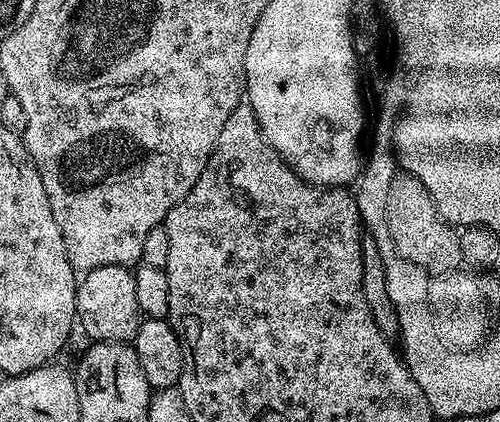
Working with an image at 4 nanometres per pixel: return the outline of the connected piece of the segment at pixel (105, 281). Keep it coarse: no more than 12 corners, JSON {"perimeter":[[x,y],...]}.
{"perimeter":[[134,272],[79,278],[76,320],[89,342],[131,342],[142,320]]}

